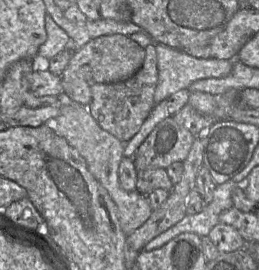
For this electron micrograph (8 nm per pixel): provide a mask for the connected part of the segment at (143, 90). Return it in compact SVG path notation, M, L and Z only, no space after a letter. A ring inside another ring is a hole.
M155 44L148 45L142 67L131 78L115 83L90 85L92 99L88 110L98 125L123 143L128 142L140 129L154 107L154 93L158 83L158 67Z

